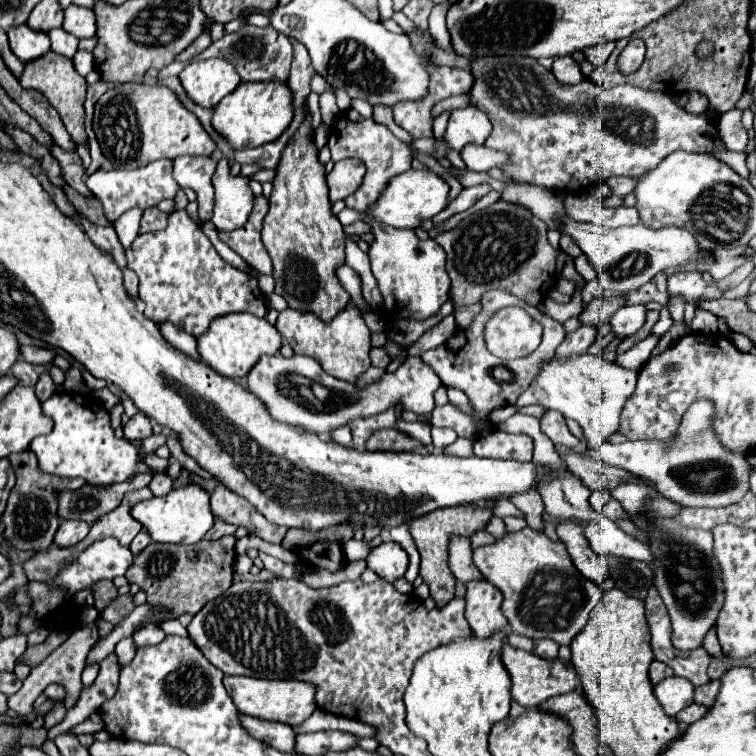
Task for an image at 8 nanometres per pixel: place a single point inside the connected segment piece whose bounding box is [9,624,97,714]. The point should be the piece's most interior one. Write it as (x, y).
(65, 665)

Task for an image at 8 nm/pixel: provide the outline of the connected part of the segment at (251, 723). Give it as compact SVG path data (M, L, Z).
M241 716L241 720L243 720L243 726L251 732L251 736L255 736L257 740L261 740L273 748L279 748L281 752L297 754L295 732L291 726L279 724L279 722L267 722L267 720L251 718L251 716Z

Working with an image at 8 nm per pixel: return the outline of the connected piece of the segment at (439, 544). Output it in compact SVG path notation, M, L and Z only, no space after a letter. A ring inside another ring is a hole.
M463 504L463 506L455 506L455 508L439 508L427 516L419 516L409 522L409 532L417 544L419 554L421 554L419 576L429 586L431 598L435 600L437 606L443 606L447 600L451 600L453 592L455 592L455 576L451 574L451 570L447 566L447 540L449 540L449 536L451 534L471 536L475 530L485 528L489 518L491 518L491 508Z

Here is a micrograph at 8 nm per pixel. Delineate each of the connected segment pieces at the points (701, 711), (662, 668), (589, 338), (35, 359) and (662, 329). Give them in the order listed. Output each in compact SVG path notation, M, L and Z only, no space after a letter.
M689 704L687 708L683 708L677 716L675 716L675 720L681 720L681 722L685 722L685 724L693 724L695 720L699 720L699 718L703 718L705 714L709 712L709 708L707 706L703 706L703 704Z
M653 660L653 662L651 662L649 678L651 678L653 684L657 684L657 682L669 678L669 676L673 676L673 670L671 670L667 664L663 664L663 662L659 662L659 660Z
M579 326L577 330L569 332L565 336L565 340L561 342L561 346L557 348L557 356L569 356L569 354L583 354L587 352L587 348L593 344L597 336L597 330L593 326Z
M21 346L21 358L31 362L31 364L53 364L55 352L49 348L39 348L39 346Z
M663 308L663 310L661 310L661 318L659 318L659 322L655 324L655 328L653 328L653 334L659 334L659 336L661 336L661 334L665 334L665 332L673 326L673 322L675 322L675 320L671 318L669 310L667 310L667 308Z

